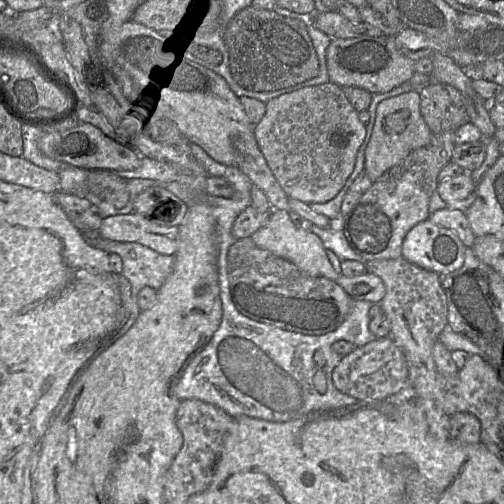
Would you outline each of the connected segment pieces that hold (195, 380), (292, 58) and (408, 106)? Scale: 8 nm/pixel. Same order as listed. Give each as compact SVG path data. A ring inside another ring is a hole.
M191 143L190 148L208 177L219 177L228 180L233 185L234 193L230 198L207 197L206 194L206 200L211 205L216 220L218 276L223 310L222 321L210 343L188 364L181 377L175 383L174 395L181 401L197 399L215 405L232 417L248 416L270 422L287 422L299 419L315 411L338 409L356 403L357 399L340 392L333 384L332 371L344 356L334 352L332 344L339 340L345 340L359 347L376 340L377 337L369 330L370 309L373 303L367 300L353 299L351 310L341 325L334 331L322 335L295 333L251 320L242 315L236 309L230 295L228 253L230 246L236 241L231 233L235 219L251 204L250 190L252 183L237 166L229 166L216 161L197 144ZM317 351L321 351L323 354L323 367L315 363L314 355ZM317 371L323 371L325 374L326 391L324 393L319 393L314 385L313 376Z
M249 6L229 22L223 40L230 56L230 74L245 89L275 91L300 84L319 74L319 59L308 34L307 21L290 18L276 10Z
M411 90L382 100L377 105L372 135L365 150L365 173L372 183L375 182L411 151L429 144L433 135L420 112L419 91Z

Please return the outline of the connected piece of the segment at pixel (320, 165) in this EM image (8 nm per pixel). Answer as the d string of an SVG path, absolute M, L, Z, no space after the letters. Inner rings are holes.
M331 81L282 94L266 103L266 112L254 126L254 135L267 164L289 198L301 202L325 203L333 199L351 175L357 152L366 135L366 125L358 118L342 88Z

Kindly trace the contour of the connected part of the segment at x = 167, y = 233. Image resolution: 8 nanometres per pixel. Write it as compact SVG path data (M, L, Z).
M136 212L104 218L97 232L105 239L136 242L163 255L174 256L178 249L178 227L158 225Z

